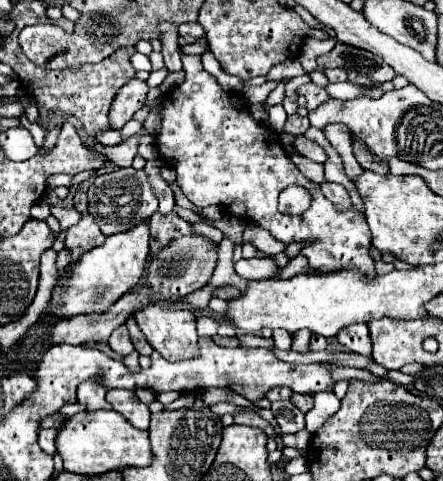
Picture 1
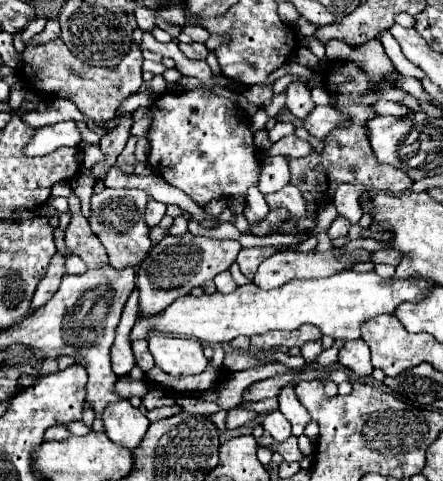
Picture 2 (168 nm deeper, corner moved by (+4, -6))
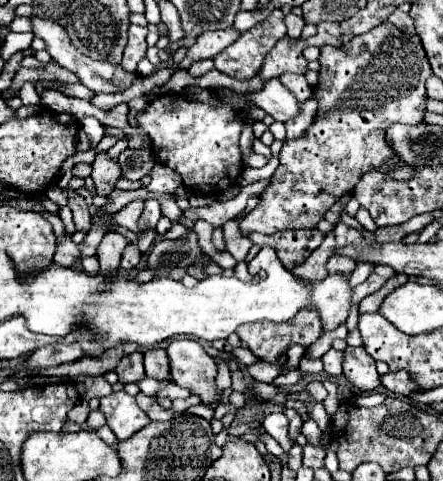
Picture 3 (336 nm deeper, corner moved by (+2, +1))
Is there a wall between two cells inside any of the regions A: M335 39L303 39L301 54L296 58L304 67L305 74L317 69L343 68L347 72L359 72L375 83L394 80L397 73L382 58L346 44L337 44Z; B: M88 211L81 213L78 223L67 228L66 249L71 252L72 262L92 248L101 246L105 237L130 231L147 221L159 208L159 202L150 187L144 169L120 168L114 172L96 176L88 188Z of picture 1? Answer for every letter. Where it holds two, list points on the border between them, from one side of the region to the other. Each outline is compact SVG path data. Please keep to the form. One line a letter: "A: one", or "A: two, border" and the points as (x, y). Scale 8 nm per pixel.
A: two, border (336, 43), (332, 49), (321, 54), (315, 60), (320, 68)
B: two, border (88, 211), (96, 224), (104, 237)

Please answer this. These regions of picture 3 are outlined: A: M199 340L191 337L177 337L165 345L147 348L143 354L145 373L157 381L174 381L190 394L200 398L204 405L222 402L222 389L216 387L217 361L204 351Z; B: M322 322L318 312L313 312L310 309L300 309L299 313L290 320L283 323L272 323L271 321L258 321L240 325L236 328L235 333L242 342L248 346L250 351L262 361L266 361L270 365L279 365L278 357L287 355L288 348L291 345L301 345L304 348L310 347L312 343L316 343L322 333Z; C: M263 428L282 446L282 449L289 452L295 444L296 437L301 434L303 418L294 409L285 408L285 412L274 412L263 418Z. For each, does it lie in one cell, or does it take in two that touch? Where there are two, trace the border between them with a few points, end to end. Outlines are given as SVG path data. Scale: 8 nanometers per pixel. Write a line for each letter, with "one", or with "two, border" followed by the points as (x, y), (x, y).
A: two, border (164, 345), (167, 352), (171, 380)
B: one
C: two, border (285, 412), (284, 414), (288, 420), (288, 434), (294, 440)

